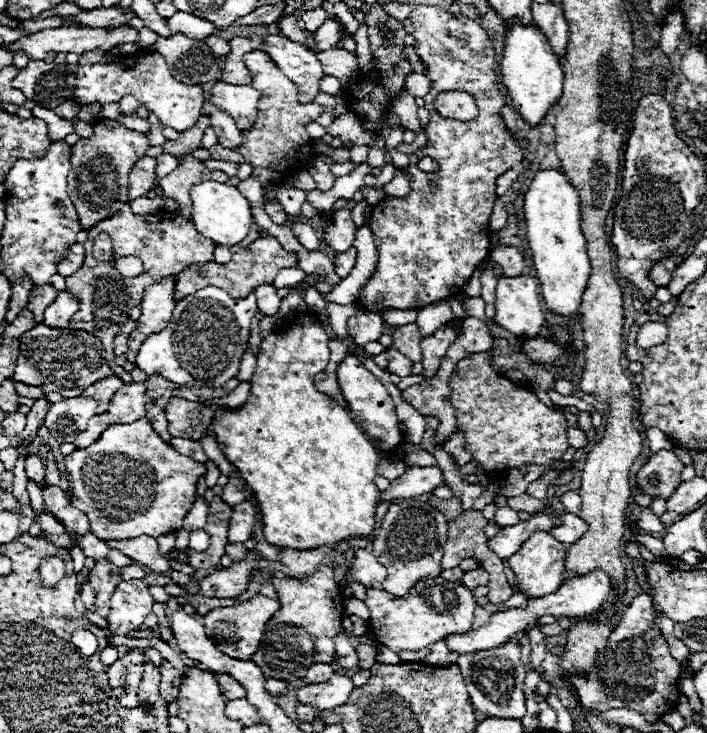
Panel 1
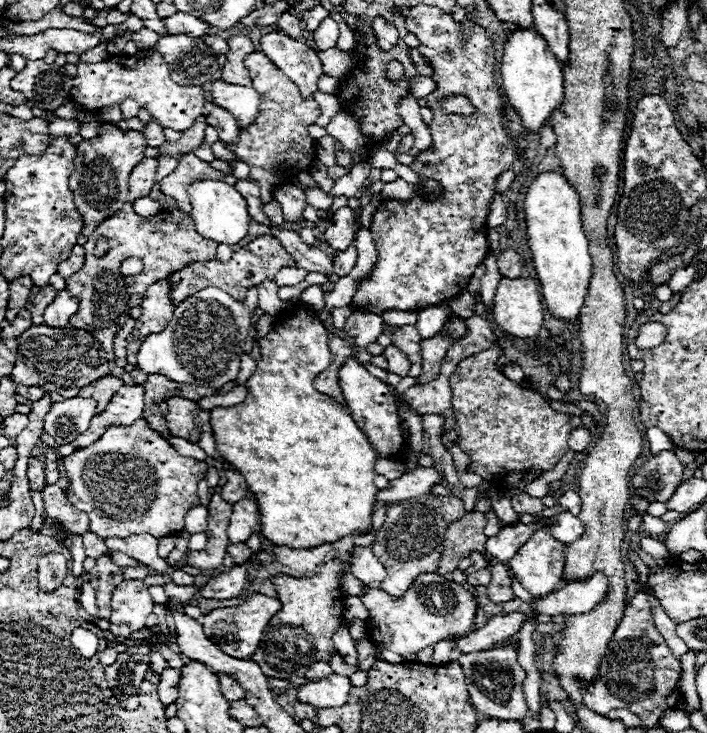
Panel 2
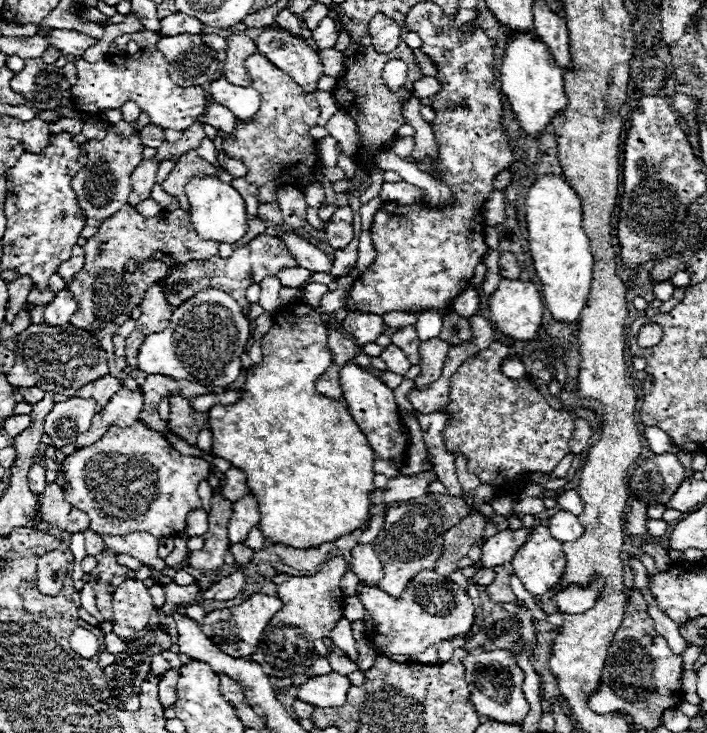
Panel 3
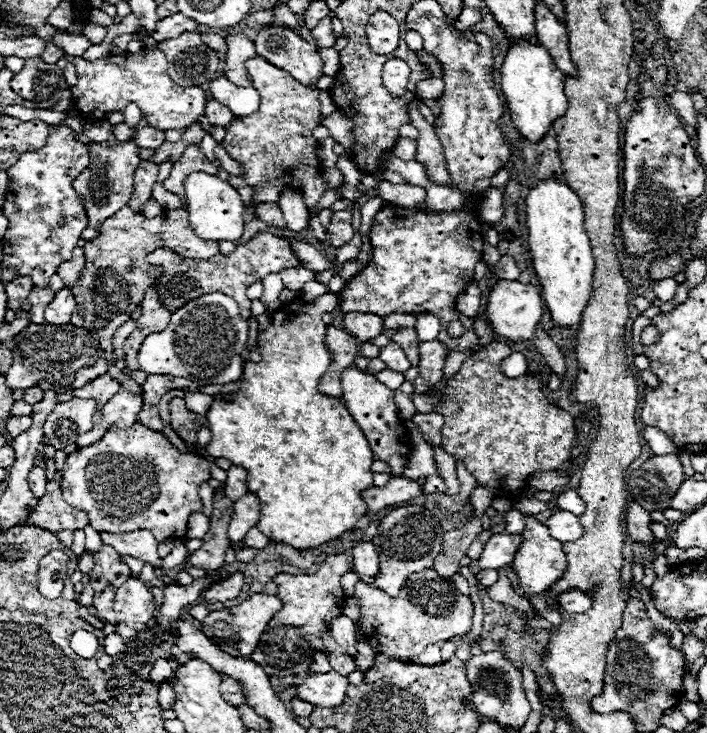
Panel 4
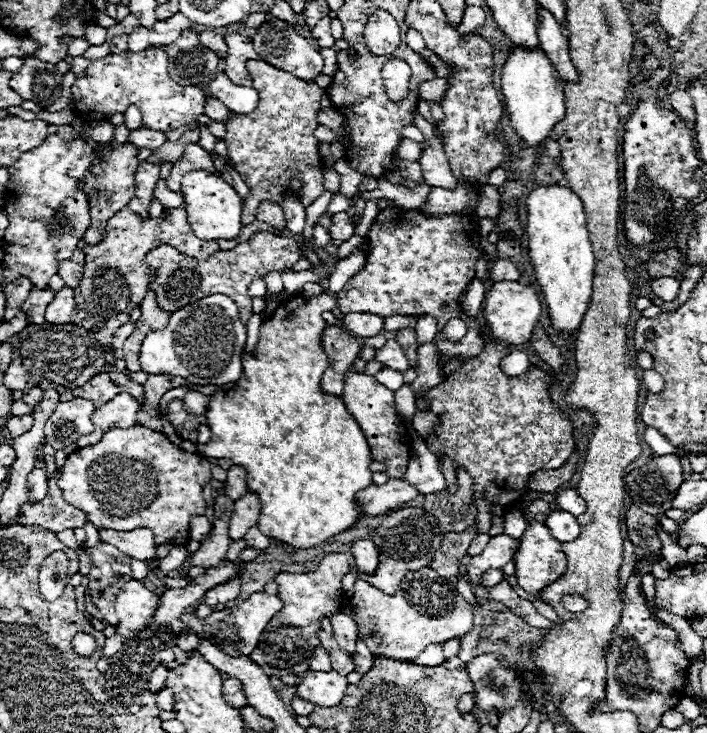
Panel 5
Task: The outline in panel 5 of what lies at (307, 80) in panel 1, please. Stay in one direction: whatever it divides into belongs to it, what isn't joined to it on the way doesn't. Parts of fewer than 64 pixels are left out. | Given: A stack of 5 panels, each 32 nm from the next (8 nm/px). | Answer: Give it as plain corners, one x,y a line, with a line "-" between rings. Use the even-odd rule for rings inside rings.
270,18
266,20
258,32
252,36
252,44
258,56
262,56
262,60
266,60
268,64
274,64
274,68
282,68
286,72
292,72
294,76
302,78
302,80
314,80
324,66
324,60
318,52
318,48
314,44
310,44
310,40
306,40
304,36
298,34
298,30
282,20

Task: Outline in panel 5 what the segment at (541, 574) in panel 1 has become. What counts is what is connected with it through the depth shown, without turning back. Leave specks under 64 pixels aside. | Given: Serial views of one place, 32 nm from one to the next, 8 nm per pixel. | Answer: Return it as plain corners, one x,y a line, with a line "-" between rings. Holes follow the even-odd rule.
528,520
528,528
520,540
520,548
516,550
516,576
520,588
530,594
538,594
548,584
556,582
566,572
566,554
562,552
562,542
550,536
548,528
536,520

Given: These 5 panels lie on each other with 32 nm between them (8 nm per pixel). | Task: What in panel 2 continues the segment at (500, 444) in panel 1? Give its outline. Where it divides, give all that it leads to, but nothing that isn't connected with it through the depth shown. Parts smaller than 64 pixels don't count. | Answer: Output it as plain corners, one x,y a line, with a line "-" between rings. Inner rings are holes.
492,344
492,348
458,364
456,372
450,376
454,428
444,432
442,438
446,446
458,440
458,446
470,456
470,472
488,482
504,482
502,478
508,474
530,468
542,472
552,470
568,452
572,430
570,416
552,410
527,380
508,380
498,370
496,362
502,354
504,348

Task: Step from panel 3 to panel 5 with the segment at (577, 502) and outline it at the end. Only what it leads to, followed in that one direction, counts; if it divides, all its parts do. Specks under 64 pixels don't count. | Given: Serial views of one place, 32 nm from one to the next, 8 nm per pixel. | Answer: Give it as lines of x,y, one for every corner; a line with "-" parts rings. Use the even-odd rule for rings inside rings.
568,488
568,490
560,490
556,496
556,502
560,506
560,510
570,512
572,516
580,516
586,512
586,502
576,494
576,490

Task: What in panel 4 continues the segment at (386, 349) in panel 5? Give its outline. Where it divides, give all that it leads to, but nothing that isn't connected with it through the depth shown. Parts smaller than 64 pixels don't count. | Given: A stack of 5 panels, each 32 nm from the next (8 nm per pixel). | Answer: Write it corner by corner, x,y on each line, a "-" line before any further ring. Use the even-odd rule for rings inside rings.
390,340
384,348
380,348
378,358
380,358
390,370
400,372
400,374
404,374
404,372
410,368
410,362
408,362
404,350
402,350
394,340

